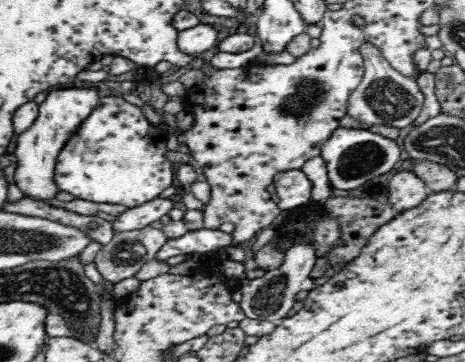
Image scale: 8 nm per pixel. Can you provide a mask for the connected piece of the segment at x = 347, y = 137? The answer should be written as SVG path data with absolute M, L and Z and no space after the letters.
M337 128L323 143L320 156L325 161L330 187L337 190L354 190L362 188L369 181L377 179L389 171L395 172L395 164L399 164L402 151L395 140L373 134L369 129Z

